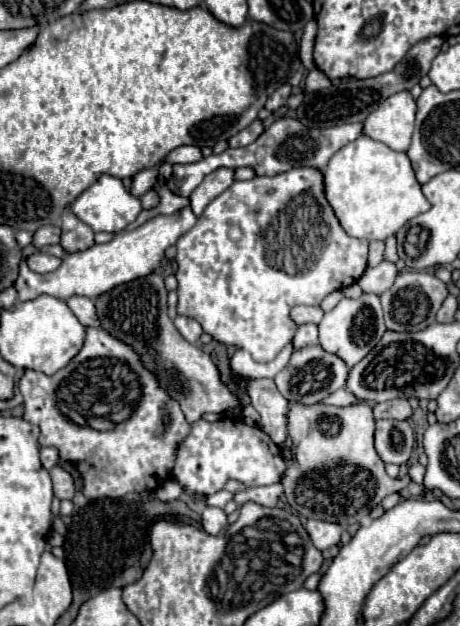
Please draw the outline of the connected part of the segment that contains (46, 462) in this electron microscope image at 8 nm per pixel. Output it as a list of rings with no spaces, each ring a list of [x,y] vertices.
[[[40,448],[40,462],[46,470],[50,470],[52,466],[56,466],[60,462],[58,450],[56,448]]]

